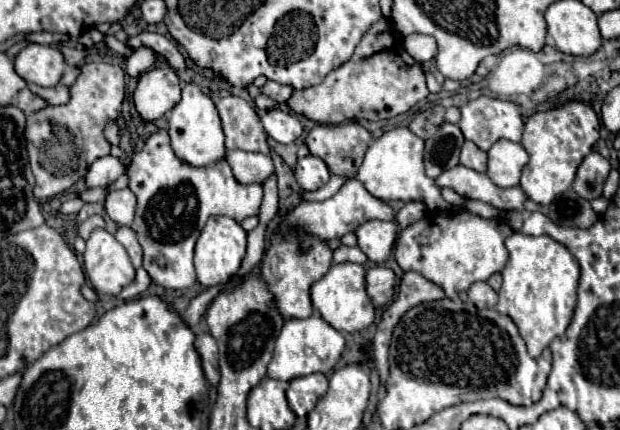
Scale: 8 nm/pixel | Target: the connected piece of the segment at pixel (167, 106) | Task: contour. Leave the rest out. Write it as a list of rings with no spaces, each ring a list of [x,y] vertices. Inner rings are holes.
[[[157,65],[145,71],[135,87],[133,103],[143,121],[165,117],[181,99],[181,83],[173,67]]]

